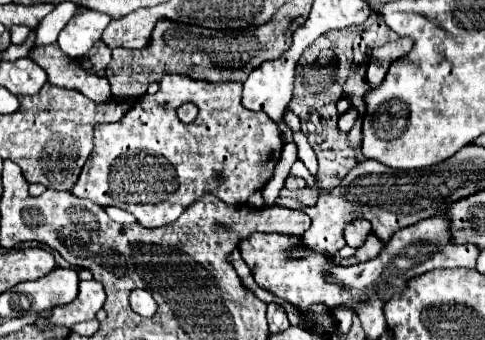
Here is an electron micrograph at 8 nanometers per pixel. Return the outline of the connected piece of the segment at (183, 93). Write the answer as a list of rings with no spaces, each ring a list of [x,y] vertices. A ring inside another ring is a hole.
[[[166,75],[156,95],[142,95],[134,109],[120,121],[94,127],[94,149],[72,193],[102,207],[114,205],[130,211],[144,227],[162,227],[176,221],[178,215],[204,193],[216,195],[226,205],[244,205],[248,197],[272,177],[274,165],[280,159],[282,137],[278,125],[266,113],[244,109],[240,95],[242,83],[206,83],[182,75]],[[184,103],[194,103],[200,109],[196,121],[190,125],[184,125],[176,115],[176,109]],[[122,149],[130,153],[132,159],[138,159],[138,167],[122,167]]]

